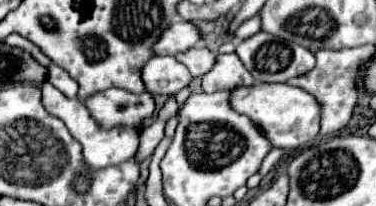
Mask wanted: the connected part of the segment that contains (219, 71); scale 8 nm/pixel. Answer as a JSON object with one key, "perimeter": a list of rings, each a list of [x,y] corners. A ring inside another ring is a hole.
{"perimeter":[[[219,54],[217,64],[203,76],[203,92],[209,94],[253,84],[255,84],[253,76],[245,70],[237,54]]]}

